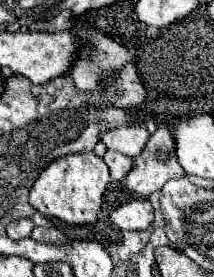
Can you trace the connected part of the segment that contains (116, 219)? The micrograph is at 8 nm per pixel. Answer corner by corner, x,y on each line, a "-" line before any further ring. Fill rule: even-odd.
133,199
121,207
117,207
109,215
111,223
117,229
131,229
131,231
141,231
149,229
153,223
153,205
149,199

